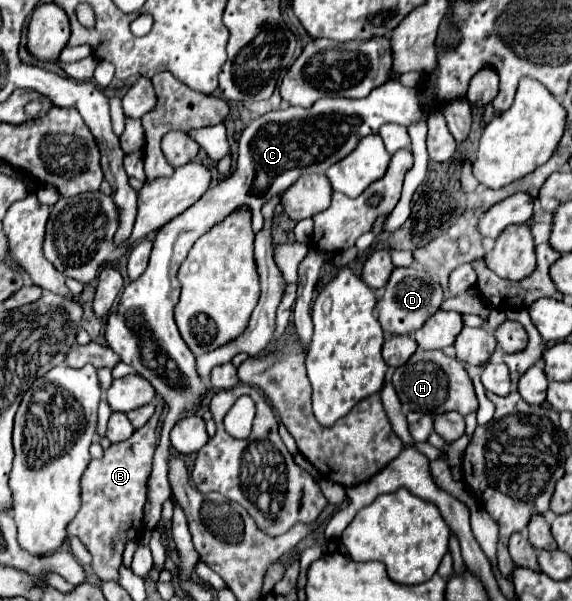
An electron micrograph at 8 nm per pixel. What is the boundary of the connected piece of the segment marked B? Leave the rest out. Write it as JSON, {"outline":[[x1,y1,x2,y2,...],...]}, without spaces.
{"outline":[[157,396,157,410,149,424,135,430,125,442,111,444,101,460,91,460,81,478,81,510,69,522,69,536,81,538,93,554,91,574,97,580,119,580,119,564,125,544,131,540,131,524,143,522,143,506,147,500,147,480,153,470,153,454,157,448,157,422,165,410,165,400]]}

